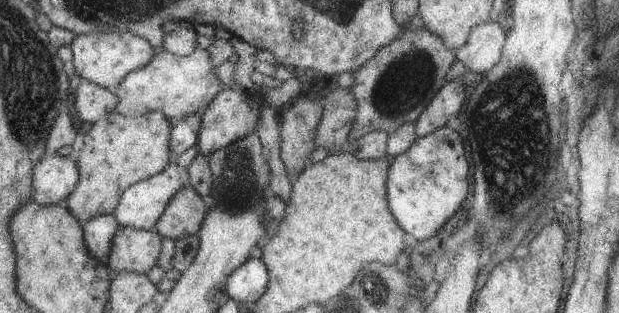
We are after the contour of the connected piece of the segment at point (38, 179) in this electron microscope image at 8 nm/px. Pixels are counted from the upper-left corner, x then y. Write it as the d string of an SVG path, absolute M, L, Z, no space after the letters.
M44 156L32 170L32 202L40 206L58 206L78 184L76 162L64 156Z

